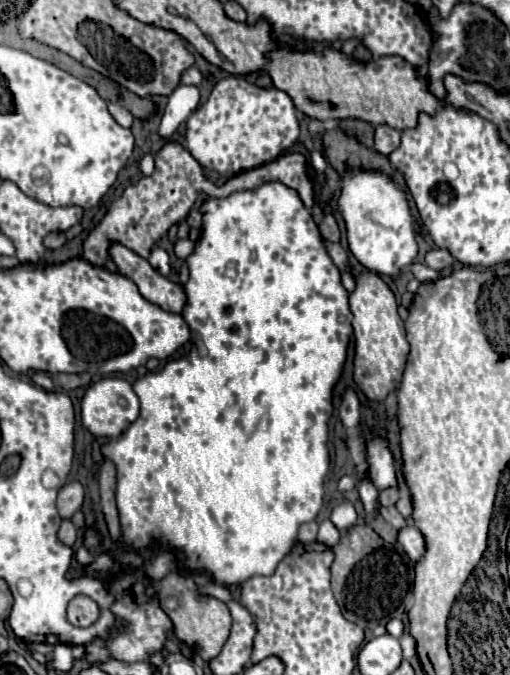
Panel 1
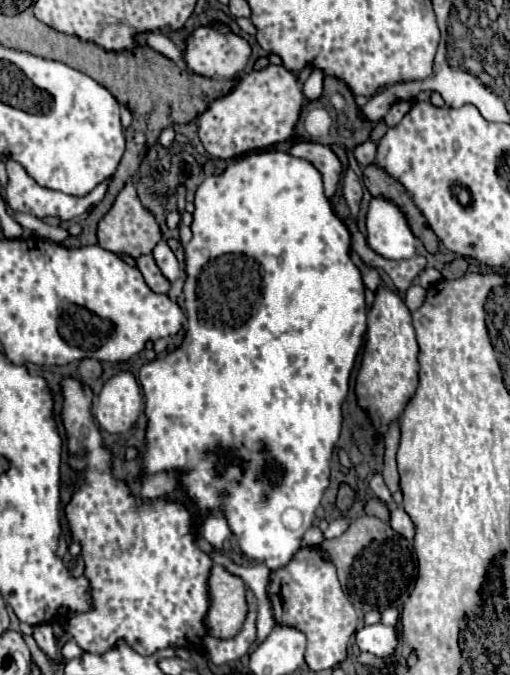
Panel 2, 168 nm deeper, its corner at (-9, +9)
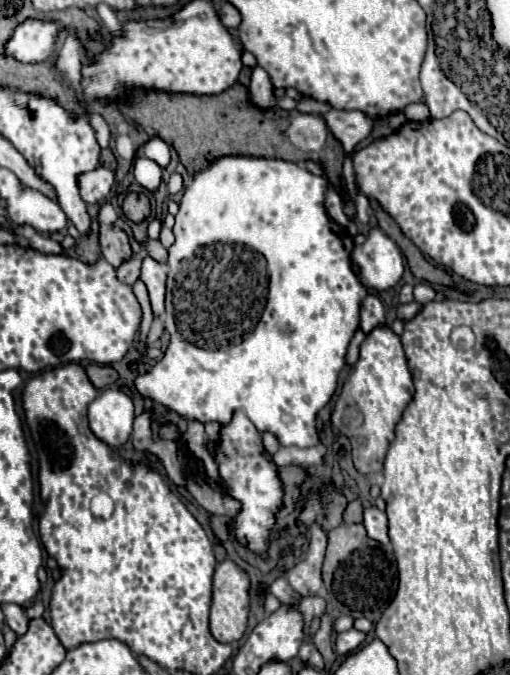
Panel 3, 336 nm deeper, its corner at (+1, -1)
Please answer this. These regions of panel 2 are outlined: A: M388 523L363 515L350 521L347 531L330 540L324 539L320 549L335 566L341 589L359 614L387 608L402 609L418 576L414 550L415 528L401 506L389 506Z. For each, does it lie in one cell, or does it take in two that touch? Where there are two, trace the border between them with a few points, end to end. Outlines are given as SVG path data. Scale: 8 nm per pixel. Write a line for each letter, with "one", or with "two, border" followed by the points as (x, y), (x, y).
A: two, border (389, 523), (395, 531), (412, 542)

